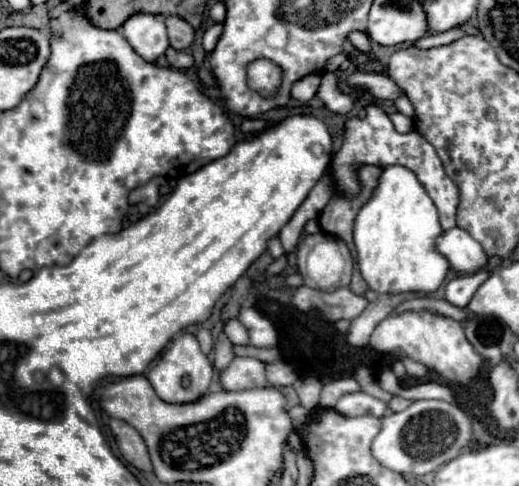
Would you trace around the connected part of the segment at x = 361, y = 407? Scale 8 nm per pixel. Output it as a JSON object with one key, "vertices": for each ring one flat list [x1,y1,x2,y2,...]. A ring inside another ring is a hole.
{"vertices":[[347,393,343,395,337,405,333,407,333,411,345,415,345,417,363,417,363,415,375,415,375,417,383,417,385,413,385,403,381,399,375,399,367,393]]}

